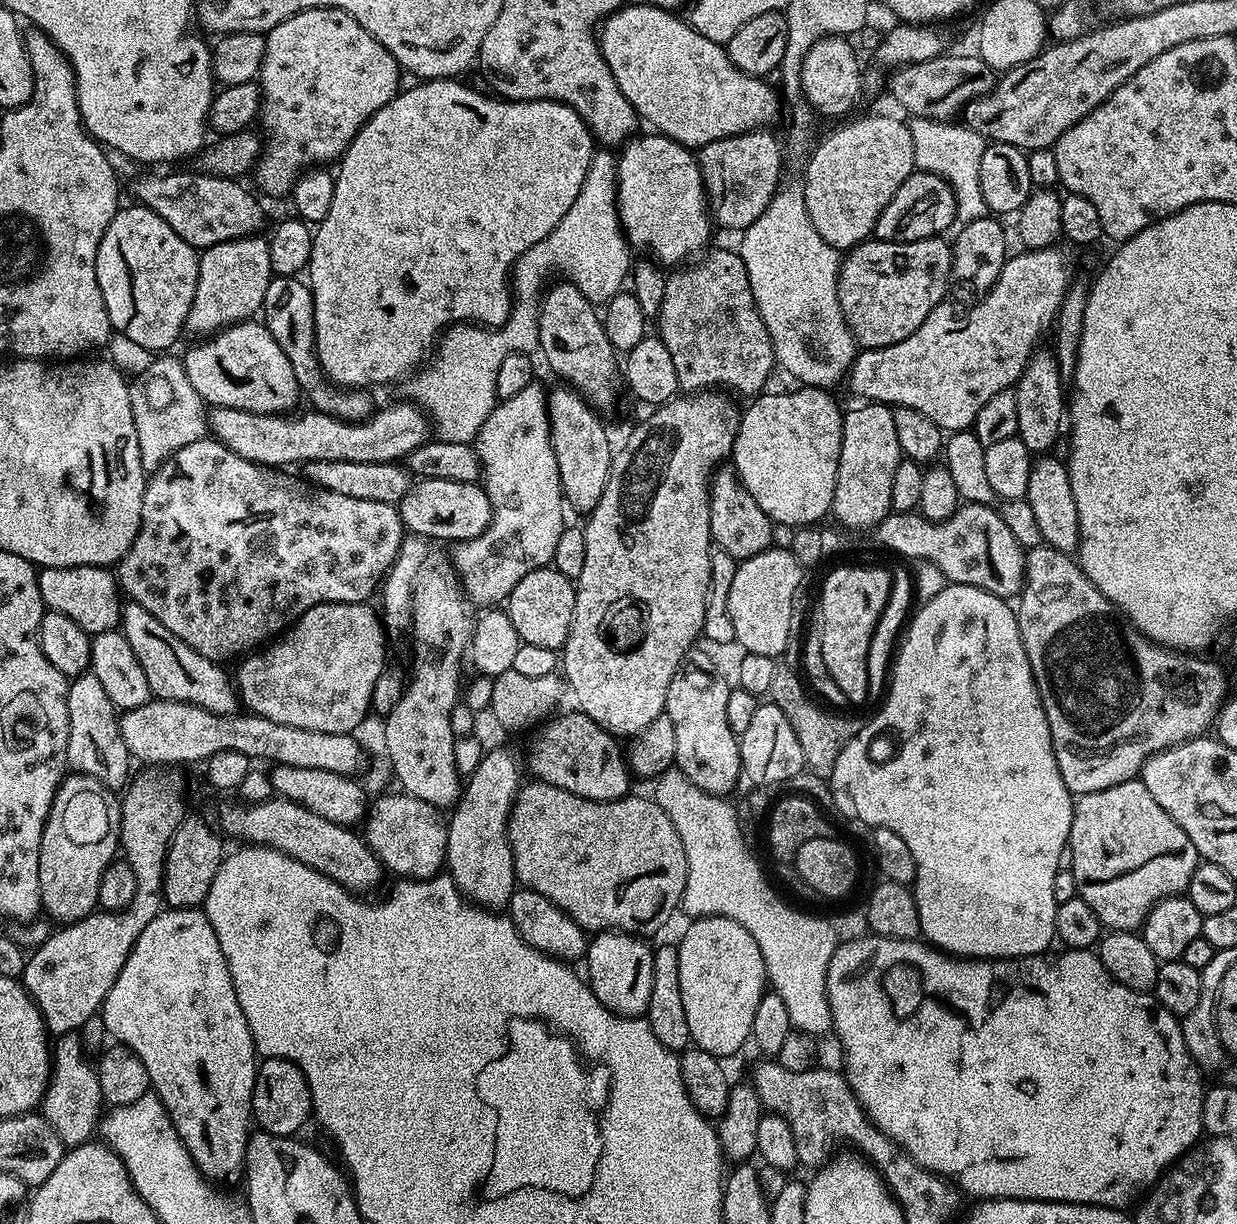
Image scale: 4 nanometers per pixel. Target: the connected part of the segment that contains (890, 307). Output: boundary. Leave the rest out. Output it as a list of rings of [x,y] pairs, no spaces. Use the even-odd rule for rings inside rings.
[[[928,236],[924,240],[915,240],[914,242],[898,242],[897,240],[877,240],[869,238],[862,244],[856,245],[843,257],[839,272],[836,273],[836,293],[838,294],[838,302],[840,309],[844,315],[844,321],[848,324],[848,329],[852,332],[857,345],[861,349],[866,348],[885,348],[891,344],[902,342],[902,338],[906,338],[910,334],[914,334],[914,330],[926,318],[926,314],[930,314],[930,310],[935,304],[941,303],[945,299],[944,291],[948,288],[948,275],[954,272],[954,261],[952,258],[952,249],[949,241],[936,236]]]

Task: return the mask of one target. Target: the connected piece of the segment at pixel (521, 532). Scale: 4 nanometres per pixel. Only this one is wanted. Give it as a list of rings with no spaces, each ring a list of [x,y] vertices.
[[[536,382],[526,385],[518,394],[513,396],[505,396],[496,404],[492,412],[482,422],[480,429],[477,430],[474,437],[474,455],[478,461],[479,467],[482,469],[482,487],[488,495],[488,501],[492,507],[492,520],[486,526],[486,530],[482,534],[478,534],[469,540],[461,540],[453,543],[450,548],[450,563],[456,575],[459,577],[461,585],[466,593],[469,601],[475,602],[480,606],[492,606],[497,602],[503,601],[514,590],[514,586],[518,582],[522,582],[522,578],[526,574],[530,574],[539,568],[546,568],[551,565],[554,558],[554,545],[558,542],[558,534],[562,534],[562,530],[566,526],[564,520],[564,512],[566,513],[566,501],[560,490],[560,475],[558,474],[558,462],[554,458],[554,446],[550,438],[550,422],[548,421],[548,397],[545,389],[540,389]]]

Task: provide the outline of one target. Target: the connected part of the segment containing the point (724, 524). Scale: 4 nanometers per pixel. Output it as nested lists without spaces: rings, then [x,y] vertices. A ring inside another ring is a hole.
[[[720,466],[713,471],[708,486],[708,505],[710,506],[710,530],[715,547],[730,554],[738,562],[749,560],[754,554],[773,547],[772,528],[774,522],[754,502],[754,498],[744,488],[744,483],[736,475],[735,467]]]

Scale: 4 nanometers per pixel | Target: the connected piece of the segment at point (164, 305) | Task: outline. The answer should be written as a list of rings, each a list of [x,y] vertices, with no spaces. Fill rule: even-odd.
[[[143,206],[135,207],[136,208],[121,207],[119,211],[117,211],[116,217],[106,226],[106,230],[102,234],[100,245],[96,251],[96,277],[98,278],[98,286],[102,290],[106,314],[110,318],[113,329],[115,329],[117,333],[123,333],[126,338],[130,338],[131,341],[138,342],[139,346],[144,346],[146,350],[153,354],[160,354],[165,350],[171,349],[168,347],[179,338],[180,328],[182,332],[188,319],[190,285],[196,278],[198,252],[197,249],[191,248],[185,240],[178,238],[178,234],[174,234],[174,230],[170,230],[170,226],[166,226],[166,222],[162,222],[162,218],[158,218],[158,214],[154,214],[149,208]]]

